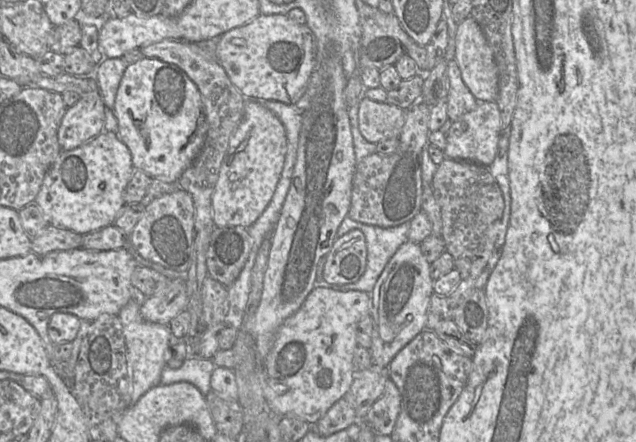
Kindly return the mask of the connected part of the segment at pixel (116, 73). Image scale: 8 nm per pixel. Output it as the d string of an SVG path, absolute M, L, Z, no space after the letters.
M104 58L94 70L98 90L104 105L109 109L114 108L117 90L128 65L122 58Z

